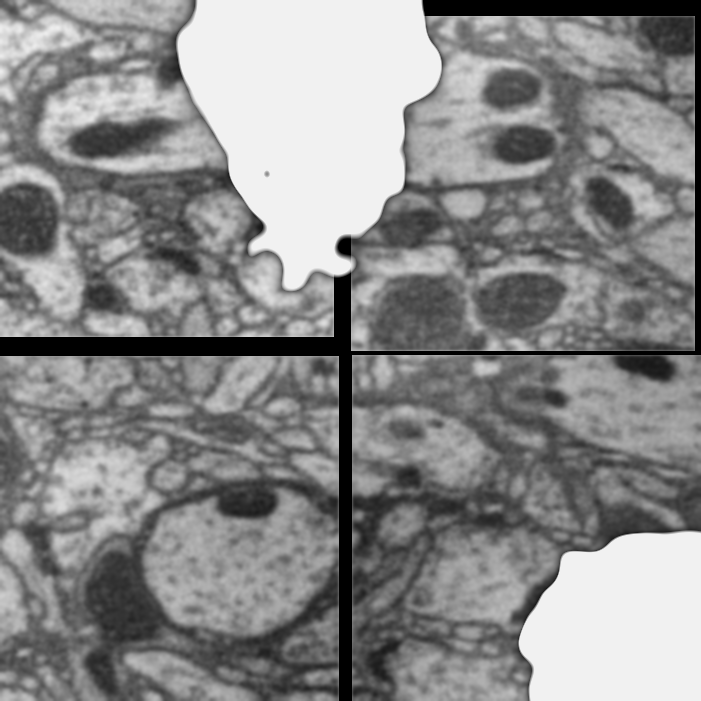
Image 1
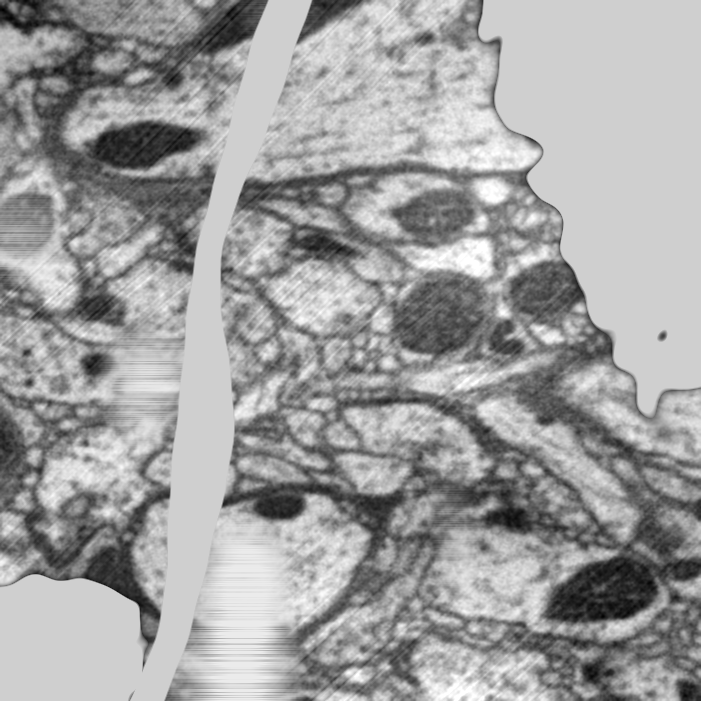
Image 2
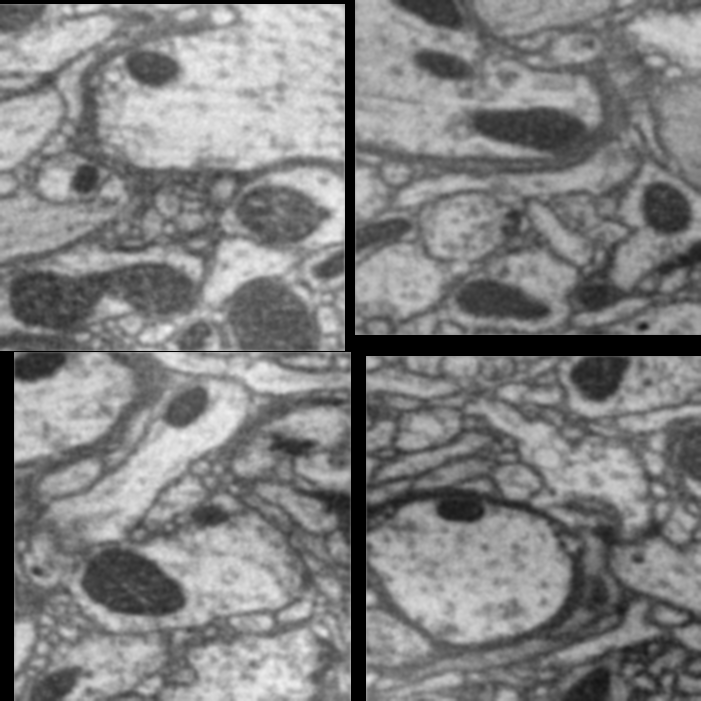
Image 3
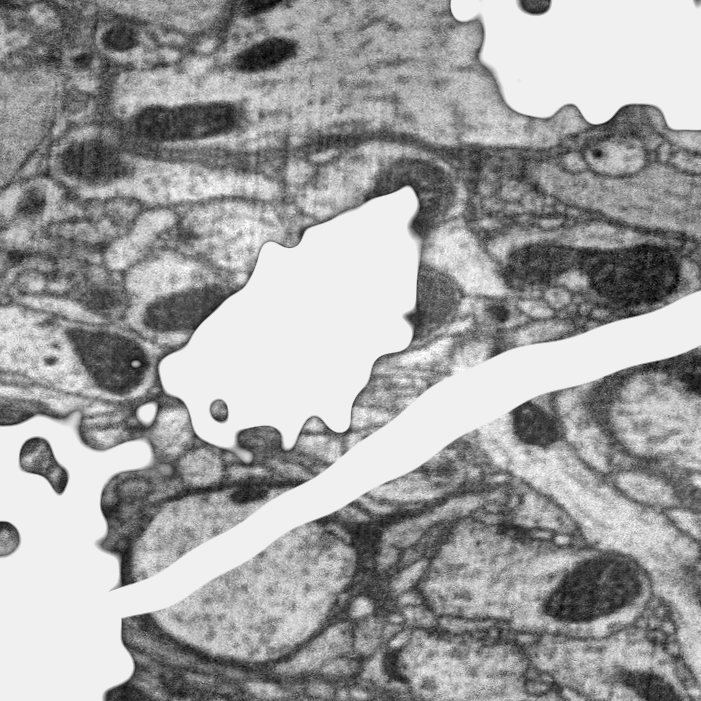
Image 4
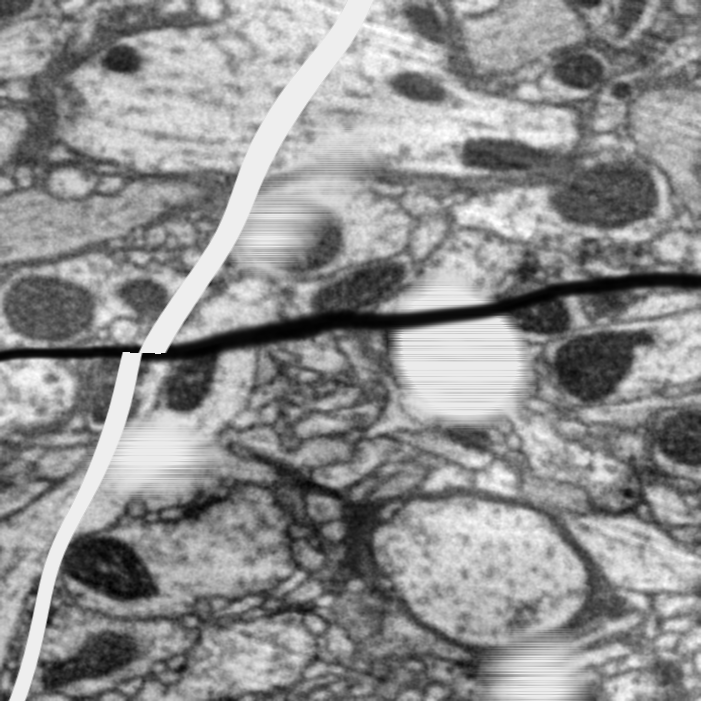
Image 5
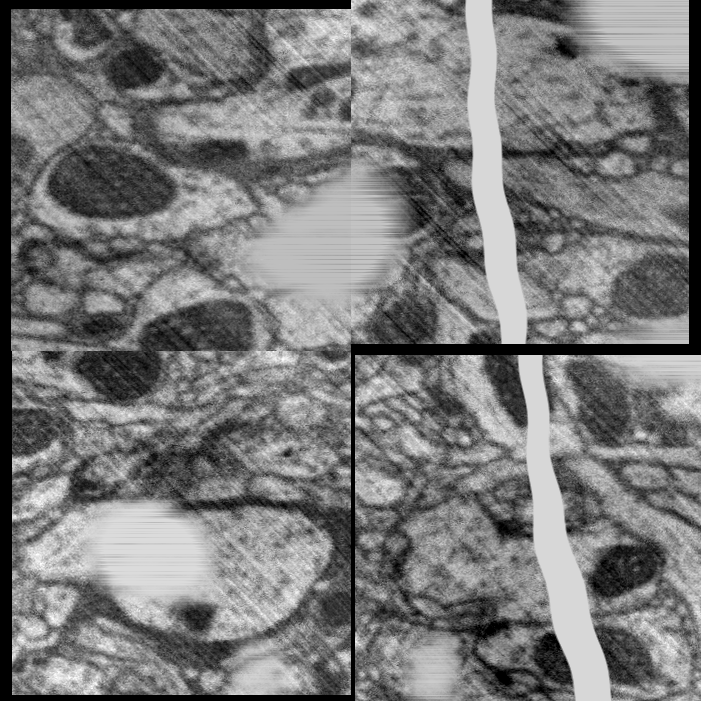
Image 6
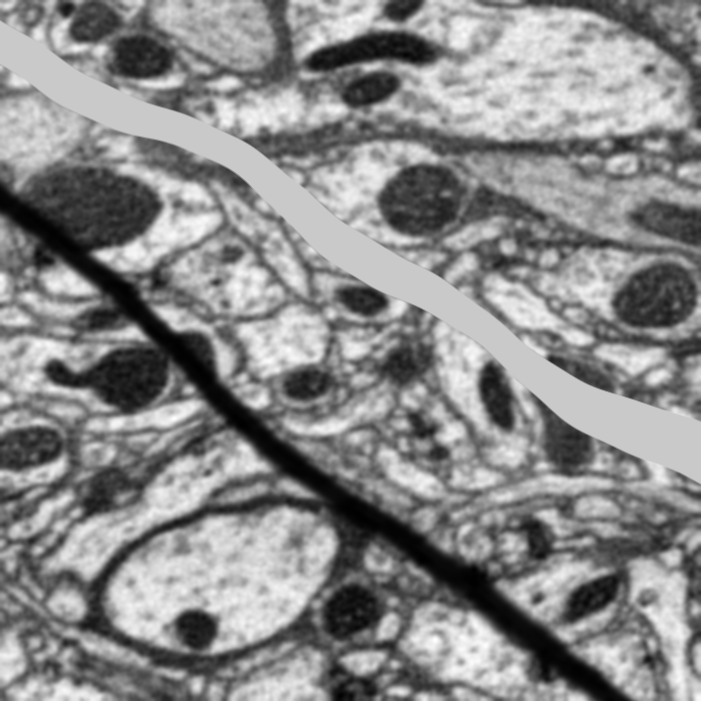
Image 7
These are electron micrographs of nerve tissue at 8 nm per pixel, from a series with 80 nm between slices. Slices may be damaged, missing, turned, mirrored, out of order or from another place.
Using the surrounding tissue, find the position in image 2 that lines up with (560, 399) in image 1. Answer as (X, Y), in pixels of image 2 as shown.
(574, 398)

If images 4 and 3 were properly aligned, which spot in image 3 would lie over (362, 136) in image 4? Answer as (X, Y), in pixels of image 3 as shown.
(324, 157)

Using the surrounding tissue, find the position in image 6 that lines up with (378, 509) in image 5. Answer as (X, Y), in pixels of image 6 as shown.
(336, 512)

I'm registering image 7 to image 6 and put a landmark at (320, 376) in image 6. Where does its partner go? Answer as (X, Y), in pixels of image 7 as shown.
(288, 416)

